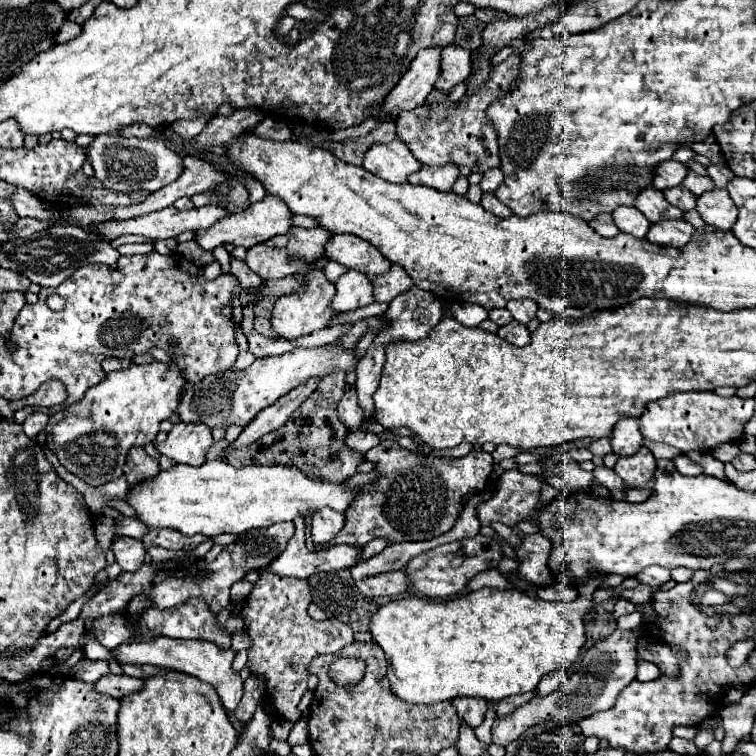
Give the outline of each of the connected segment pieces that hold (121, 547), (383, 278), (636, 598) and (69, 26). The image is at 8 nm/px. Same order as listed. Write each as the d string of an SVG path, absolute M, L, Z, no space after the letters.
M120 537L112 545L116 563L124 567L124 571L136 571L146 563L146 549L140 539L132 537Z
M392 265L388 273L374 277L372 285L374 285L374 301L378 301L378 303L390 303L394 297L398 297L414 287L414 283L406 275L406 271L396 265Z
M644 583L636 585L634 589L622 591L622 597L630 599L630 601L634 601L634 603L646 603L646 601L650 599L650 595L652 595L652 587L650 587L650 585L644 585Z
M68 21L68 23L60 29L58 43L66 43L66 41L70 41L70 39L76 39L80 33L82 33L82 25L78 25L78 23L74 23L74 21Z

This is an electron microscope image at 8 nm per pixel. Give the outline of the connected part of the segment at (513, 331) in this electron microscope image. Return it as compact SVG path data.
M516 321L500 327L496 335L498 335L500 339L516 345L516 347L524 347L524 345L530 343L530 331L526 329L526 325L520 325L520 323L516 323Z

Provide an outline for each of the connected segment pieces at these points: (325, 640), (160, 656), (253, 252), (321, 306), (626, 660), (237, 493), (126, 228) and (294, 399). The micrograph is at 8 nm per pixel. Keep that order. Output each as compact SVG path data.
M260 573L260 579L254 583L250 595L242 601L240 607L240 617L244 619L244 629L248 631L252 639L252 647L248 649L248 663L246 667L250 669L252 675L264 677L266 681L266 697L270 695L270 709L274 711L276 717L296 723L300 719L298 703L302 701L306 693L306 683L308 683L308 665L314 657L326 655L326 653L338 653L346 645L354 641L350 625L338 621L338 619L326 619L326 621L314 621L308 615L308 605L310 605L310 587L304 583L304 579L292 579L292 577L278 577L272 573Z
M158 635L150 641L136 641L136 639L128 639L126 643L120 643L114 651L112 657L118 663L128 663L128 665L142 665L142 663L152 663L152 665L162 665L168 669L176 669L188 675L198 677L200 681L212 685L216 689L216 693L220 695L220 701L224 703L226 709L236 709L240 695L242 695L242 679L238 673L232 671L230 663L234 659L234 651L232 649L222 649L216 647L210 641L198 641L198 639L170 639L164 635Z
M292 227L286 235L276 235L264 243L258 243L256 247L250 247L246 253L246 263L248 267L258 273L264 281L268 279L280 279L286 275L300 273L304 275L310 271L310 267L324 257L324 247L330 241L332 233L326 231L324 227L314 227L314 229L302 229L302 227Z
M312 269L310 273L306 273L306 279L308 279L308 291L302 291L300 295L284 295L284 299L276 301L270 319L276 337L292 341L296 337L310 335L312 331L326 329L338 317L338 313L332 309L332 299L336 295L336 289L332 283L326 281L322 269Z
M614 631L610 637L598 641L590 651L584 653L582 663L574 667L574 673L562 683L560 689L552 691L546 697L534 697L526 705L518 707L514 713L506 717L496 717L492 725L492 743L506 747L510 741L518 739L528 727L536 725L538 721L550 719L564 719L564 721L578 721L588 717L596 711L612 707L616 695L636 677L636 647L634 647L634 633L632 631Z
M216 459L200 467L174 465L156 479L128 491L126 501L150 529L172 527L184 535L202 533L214 537L220 533L240 535L248 529L270 527L280 521L294 521L296 517L306 519L324 507L344 513L358 497L360 489L360 485L346 487L346 481L330 483L310 477L294 465L246 465L236 469Z
M206 205L206 207L194 207L190 211L178 211L174 207L166 207L166 209L160 209L160 211L154 211L154 213L148 213L148 215L142 215L142 217L134 217L134 219L128 219L128 221L106 221L104 225L98 227L98 233L104 235L104 239L116 239L120 235L126 235L126 233L134 233L134 235L142 235L150 241L156 241L156 239L170 239L170 237L178 237L180 233L184 231L200 231L200 229L210 229L216 221L224 219L224 217L230 217L232 213L224 207L216 207L216 205Z
M312 379L312 383L304 385L304 387L296 387L296 391L290 391L288 395L280 397L276 403L272 403L270 407L262 409L252 423L246 425L246 429L240 433L240 437L236 441L232 441L228 445L228 449L242 449L242 447L250 447L252 443L256 443L262 435L276 431L280 425L284 425L288 421L288 417L292 415L292 411L296 411L300 407L300 403L318 387L318 379Z

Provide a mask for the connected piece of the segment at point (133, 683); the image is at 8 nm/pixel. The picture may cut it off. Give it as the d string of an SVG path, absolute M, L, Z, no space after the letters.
M110 673L102 679L98 679L94 687L100 693L106 693L106 695L120 699L120 697L126 697L126 695L140 691L144 687L144 679L134 679L134 677L128 677L128 675L112 675Z

